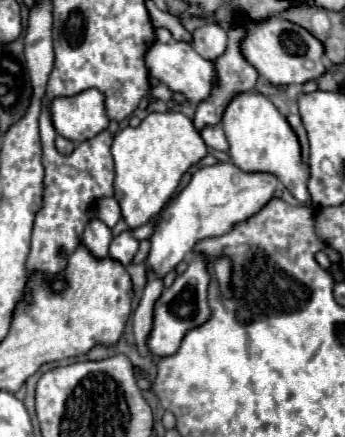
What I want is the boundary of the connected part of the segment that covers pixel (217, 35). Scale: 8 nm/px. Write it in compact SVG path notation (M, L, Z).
M206 23L200 29L196 29L192 35L194 35L194 41L192 41L194 49L212 63L226 51L228 35L226 35L224 27L216 25L216 23Z

